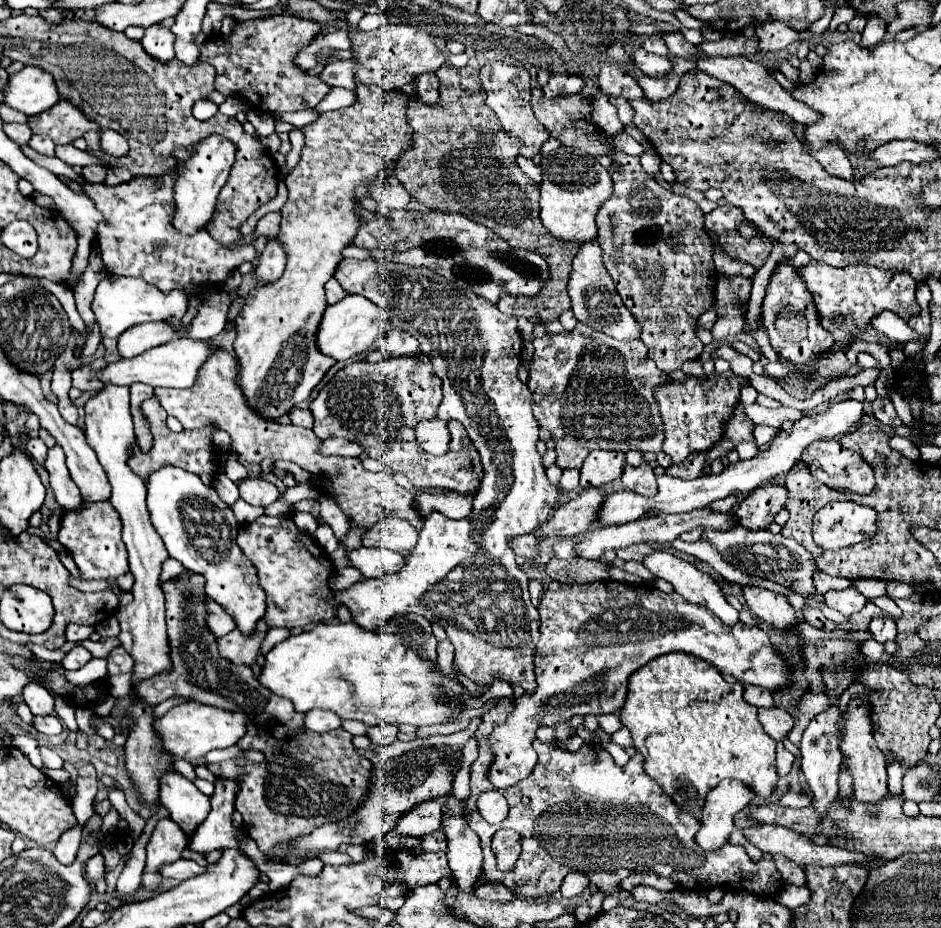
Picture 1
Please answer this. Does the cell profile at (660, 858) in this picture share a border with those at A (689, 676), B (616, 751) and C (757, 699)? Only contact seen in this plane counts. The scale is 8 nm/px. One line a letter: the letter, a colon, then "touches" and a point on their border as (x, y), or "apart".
A: touches (660, 786)
B: touches (613, 759)
C: apart

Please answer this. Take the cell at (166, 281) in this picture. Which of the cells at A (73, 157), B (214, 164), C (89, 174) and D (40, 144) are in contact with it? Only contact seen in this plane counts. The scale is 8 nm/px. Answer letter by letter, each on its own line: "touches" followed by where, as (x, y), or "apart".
A: touches (63, 161)
B: touches (174, 212)
C: touches (89, 181)
D: touches (38, 152)

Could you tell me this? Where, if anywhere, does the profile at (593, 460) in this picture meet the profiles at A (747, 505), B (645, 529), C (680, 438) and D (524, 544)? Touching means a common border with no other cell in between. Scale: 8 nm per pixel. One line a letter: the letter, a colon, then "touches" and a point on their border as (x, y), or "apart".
A: apart
B: apart
C: apart
D: apart

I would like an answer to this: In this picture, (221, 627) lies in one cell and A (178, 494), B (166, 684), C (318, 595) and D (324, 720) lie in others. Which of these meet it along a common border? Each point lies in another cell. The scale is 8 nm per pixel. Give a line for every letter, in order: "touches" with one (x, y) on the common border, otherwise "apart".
A: touches (224, 611)
B: touches (206, 622)
C: apart
D: apart

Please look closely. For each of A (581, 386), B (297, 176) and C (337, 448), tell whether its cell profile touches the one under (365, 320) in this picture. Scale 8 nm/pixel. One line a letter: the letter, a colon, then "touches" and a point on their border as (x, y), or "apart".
A: apart
B: touches (315, 338)
C: apart

